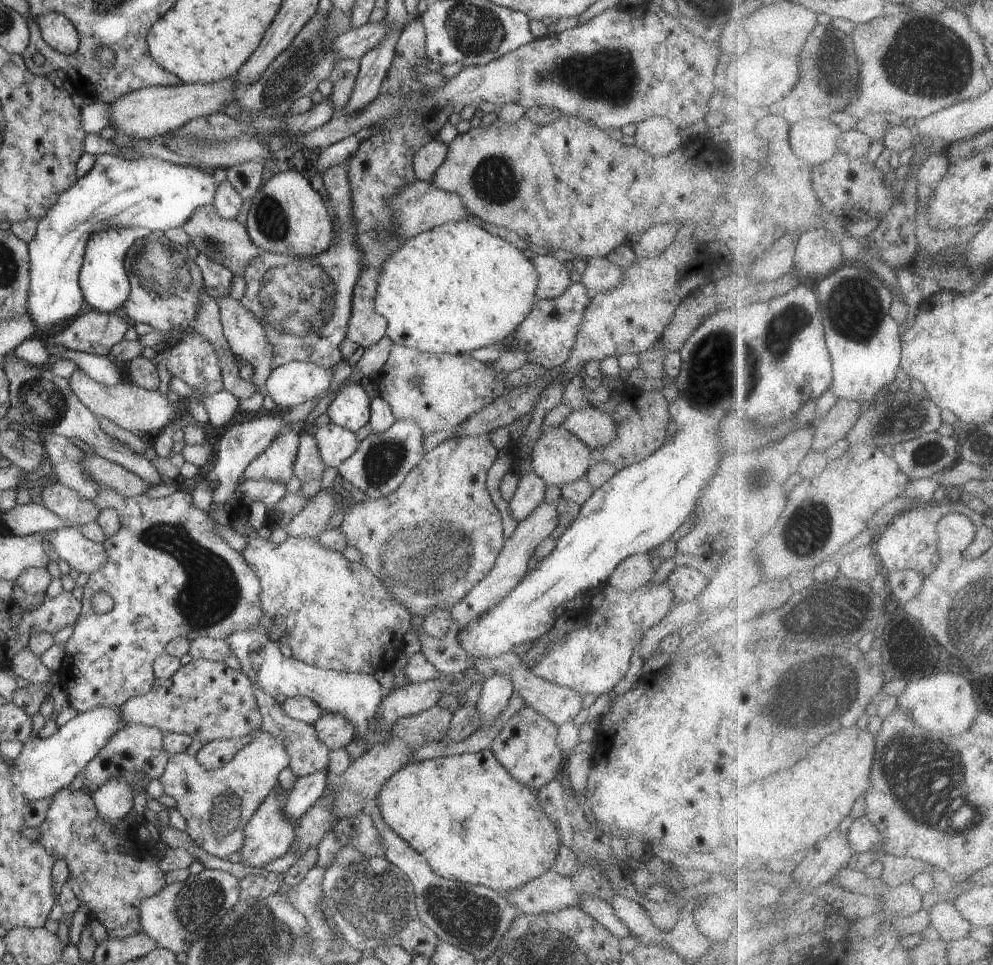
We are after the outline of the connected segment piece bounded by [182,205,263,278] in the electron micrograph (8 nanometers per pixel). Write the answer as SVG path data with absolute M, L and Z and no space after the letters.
M212 205L200 207L192 218L183 224L182 228L199 253L205 254L210 260L230 270L233 276L242 278L250 261L263 252L263 249L252 242L242 223L223 219Z

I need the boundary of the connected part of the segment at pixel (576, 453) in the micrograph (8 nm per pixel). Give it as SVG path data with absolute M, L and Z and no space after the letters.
M563 426L552 427L548 432L542 433L531 448L531 467L547 486L561 487L576 482L585 476L593 462L591 448Z

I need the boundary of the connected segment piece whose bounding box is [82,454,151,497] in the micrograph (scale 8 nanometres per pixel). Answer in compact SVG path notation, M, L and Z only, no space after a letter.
M89 454L85 457L82 468L101 489L106 487L125 497L144 495L151 486L147 480L141 479L122 465L102 457Z

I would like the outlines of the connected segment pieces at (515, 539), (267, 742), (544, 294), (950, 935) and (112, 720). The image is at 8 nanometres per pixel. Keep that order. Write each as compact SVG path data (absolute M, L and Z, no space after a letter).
M558 500L542 501L525 519L522 519L513 536L505 540L500 554L498 554L494 566L490 572L468 591L468 594L455 604L449 611L451 617L459 622L459 626L467 625L471 620L481 617L482 614L494 608L500 600L505 599L506 595L516 586L520 579L531 568L530 557L533 555L534 549L546 537L550 537L552 531L558 526Z
M260 730L250 744L218 769L206 770L195 756L174 753L158 780L163 794L176 800L176 810L186 819L186 832L192 840L210 856L226 859L242 848L247 822L278 785L278 774L289 766L289 760L283 741Z
M538 255L531 260L539 276L537 296L540 299L554 299L573 283L564 262L552 255Z
M953 899L942 901L940 905L930 908L934 924L942 931L945 941L965 939L977 926L958 910Z
M97 706L90 711L78 713L48 738L30 739L12 762L13 794L22 795L26 801L32 802L47 796L50 798L62 788L69 787L76 774L101 751L108 739L126 726L127 723L121 718L119 707Z

